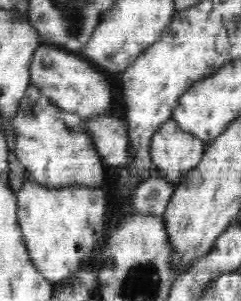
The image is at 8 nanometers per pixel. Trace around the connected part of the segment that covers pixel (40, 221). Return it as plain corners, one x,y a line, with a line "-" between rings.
26,179
23,187
17,191
16,214
31,263
51,284
71,281
71,277
75,277
75,273
89,261
95,243
106,236
104,233
106,227
105,212
107,212
107,197
104,193
106,189
105,187
92,189
79,185
55,188
39,185
38,182

